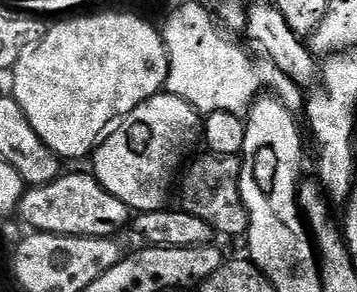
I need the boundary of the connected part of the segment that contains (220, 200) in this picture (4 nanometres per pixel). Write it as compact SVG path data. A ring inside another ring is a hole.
M205 155L199 160L191 159L185 165L180 176L180 183L176 188L176 200L177 196L179 200L177 203L182 211L194 214L203 222L208 222L208 226L213 228L219 237L245 237L250 219L246 214L244 202L240 198L241 159L237 156ZM181 180L182 185L180 185Z

